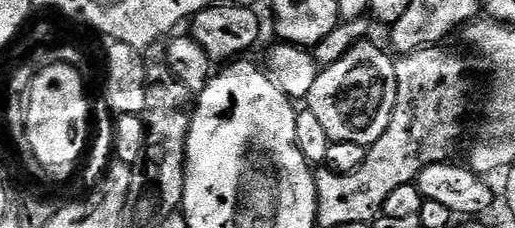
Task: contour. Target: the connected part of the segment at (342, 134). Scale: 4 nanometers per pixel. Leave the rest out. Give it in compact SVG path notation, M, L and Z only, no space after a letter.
M358 43L338 62L321 67L310 90L307 111L319 118L332 140L370 146L378 142L378 138L386 134L386 126L390 126L396 101L396 65L387 51L384 53L372 43Z

